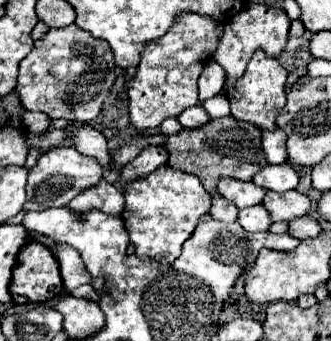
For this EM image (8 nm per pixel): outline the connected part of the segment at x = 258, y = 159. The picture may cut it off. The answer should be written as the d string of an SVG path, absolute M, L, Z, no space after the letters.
M235 117L211 119L199 129L181 129L177 135L167 137L165 149L169 153L167 165L177 171L191 173L201 179L203 187L213 195L219 177L235 177L239 181L251 181L259 169L267 165L265 153L261 149L261 129L239 121Z

